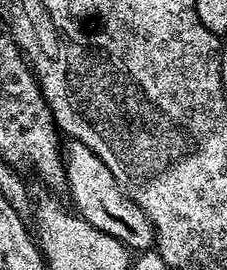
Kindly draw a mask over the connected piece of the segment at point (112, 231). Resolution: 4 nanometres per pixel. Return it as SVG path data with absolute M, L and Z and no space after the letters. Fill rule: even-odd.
M67 138L62 147L62 165L66 169L65 190L70 191L70 199L74 202L73 210L79 217L88 221L88 225L96 225L96 229L108 233L108 237L116 237L116 241L120 241L127 249L142 253L154 247L154 226L148 221L144 209L140 209L140 205L136 205L136 201L132 201L123 193L116 177L112 177L112 173L108 173L104 161L100 161L100 157L96 157L96 153L92 153L92 149L88 149L88 145Z

